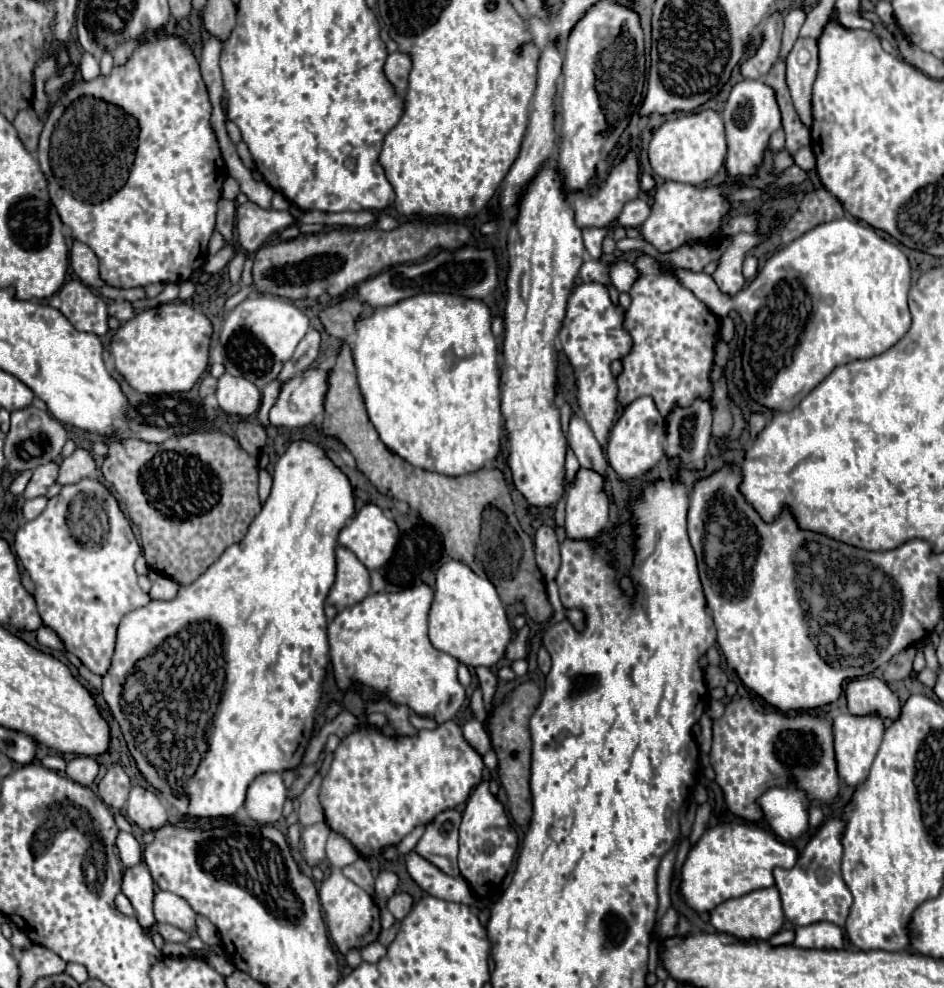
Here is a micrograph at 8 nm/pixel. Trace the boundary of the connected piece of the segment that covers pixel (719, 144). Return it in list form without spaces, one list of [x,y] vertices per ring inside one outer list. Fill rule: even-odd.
[[[700,109],[696,113],[664,121],[652,135],[648,159],[654,173],[666,181],[704,185],[718,173],[726,159],[726,137],[722,117],[712,109]]]

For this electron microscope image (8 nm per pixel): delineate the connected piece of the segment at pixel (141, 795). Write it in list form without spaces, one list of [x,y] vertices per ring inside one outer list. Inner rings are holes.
[[[132,787],[126,805],[126,817],[136,823],[142,831],[156,831],[164,827],[168,819],[166,807],[152,791],[144,787]]]

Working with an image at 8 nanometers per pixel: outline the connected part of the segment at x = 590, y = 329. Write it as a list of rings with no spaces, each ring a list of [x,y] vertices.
[[[582,283],[578,285],[566,305],[566,317],[560,329],[560,341],[564,353],[568,355],[578,383],[578,407],[582,417],[588,421],[594,437],[602,447],[608,443],[608,433],[618,413],[616,405],[616,383],[610,371],[610,363],[614,359],[622,359],[630,351],[630,335],[622,327],[624,313],[620,307],[610,303],[610,295],[606,285],[600,283]]]

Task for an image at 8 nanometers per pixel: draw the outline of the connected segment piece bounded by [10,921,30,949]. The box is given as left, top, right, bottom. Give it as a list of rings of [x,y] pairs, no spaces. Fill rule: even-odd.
[[[11,921],[10,925],[12,927],[12,939],[10,939],[12,945],[18,947],[18,949],[26,949],[26,947],[30,945],[28,937],[26,937],[26,934],[22,930],[18,929]]]

